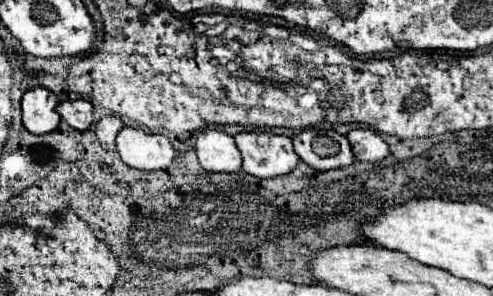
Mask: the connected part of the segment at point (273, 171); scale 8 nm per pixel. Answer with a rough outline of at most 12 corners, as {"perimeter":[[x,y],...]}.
{"perimeter":[[243,131],[243,171],[289,175],[301,161],[285,135]]}

